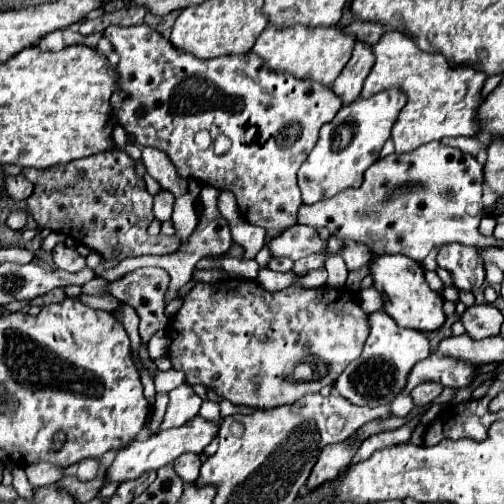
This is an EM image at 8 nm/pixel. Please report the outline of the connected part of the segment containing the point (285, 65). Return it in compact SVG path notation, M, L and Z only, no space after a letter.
M295 25L295 27L267 27L257 43L253 45L253 51L265 59L265 63L269 65L269 69L273 71L283 71L283 73L291 73L299 79L309 79L309 81L319 81L325 85L331 85L341 69L347 65L351 51L355 45L355 35L353 33L345 33L339 27L303 27L303 25Z

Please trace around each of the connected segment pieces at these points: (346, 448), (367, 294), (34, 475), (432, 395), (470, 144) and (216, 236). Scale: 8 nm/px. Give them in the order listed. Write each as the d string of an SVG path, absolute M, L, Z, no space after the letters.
M355 435L351 439L347 439L347 441L343 441L343 443L331 445L331 447L327 447L327 449L321 451L321 455L319 455L319 459L317 459L317 463L315 463L309 479L307 479L307 485L305 485L307 491L315 491L317 487L321 487L321 485L337 479L337 475L341 473L341 469L345 465L349 465L351 457L359 449L359 445L353 443L353 439L355 439Z
M375 287L361 289L359 297L361 297L361 307L363 307L363 311L365 311L365 313L381 311L381 293L379 293Z
M45 461L35 463L35 465L27 465L27 467L25 467L25 473L27 473L29 483L31 483L33 487L53 485L53 483L57 483L59 479L65 477L65 469L59 469L59 467L51 465L51 463L45 463Z
M427 381L427 383L419 383L413 391L411 391L411 397L415 401L415 405L429 405L433 399L437 399L443 391L443 385L441 383L435 383L435 381Z
M447 137L447 139L443 139L443 143L445 143L445 145L451 145L451 147L457 147L457 149L461 149L463 153L473 155L473 157L477 157L477 155L479 155L479 151L485 151L485 145L483 145L479 139Z
M211 185L203 186L200 192L203 211L202 214L200 214L198 225L195 231L189 235L189 239L179 247L179 251L175 251L175 253L171 253L171 255L130 257L120 261L116 267L105 270L99 276L109 282L113 282L120 279L125 273L134 271L138 268L150 266L161 267L161 269L165 269L165 271L169 273L169 277L171 277L171 291L167 291L165 295L165 303L169 304L170 301L176 298L179 287L183 287L183 285L191 279L193 267L195 267L195 263L197 263L199 259L203 259L203 257L213 257L213 255L227 255L229 249L233 247L233 239L231 239L229 225L227 225L227 221L223 219L223 215L219 213L219 207L217 207L218 197L219 189L216 189Z

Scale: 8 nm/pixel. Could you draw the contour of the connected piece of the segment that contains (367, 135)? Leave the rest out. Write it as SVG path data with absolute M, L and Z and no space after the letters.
M391 87L367 99L359 97L353 103L343 105L335 119L323 127L317 147L299 169L299 189L303 203L311 205L323 199L331 199L349 187L359 187L363 173L379 159L385 141L391 137L391 127L405 103L407 95L399 87Z

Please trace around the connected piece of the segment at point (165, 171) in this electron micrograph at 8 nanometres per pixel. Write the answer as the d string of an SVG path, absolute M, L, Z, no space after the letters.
M145 147L143 149L143 163L147 167L147 173L155 181L159 181L159 185L163 189L171 191L175 197L187 193L189 183L177 175L175 165L167 159L167 155L163 151L155 151L153 147Z

